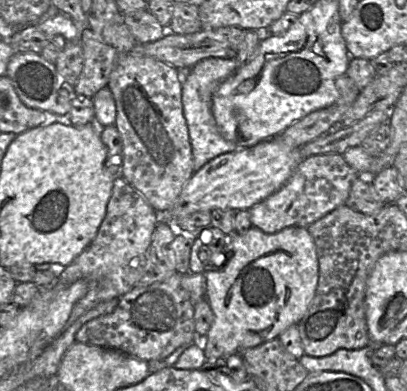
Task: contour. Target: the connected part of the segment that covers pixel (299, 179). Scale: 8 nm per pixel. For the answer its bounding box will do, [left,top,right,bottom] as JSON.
[250,153,361,233]

